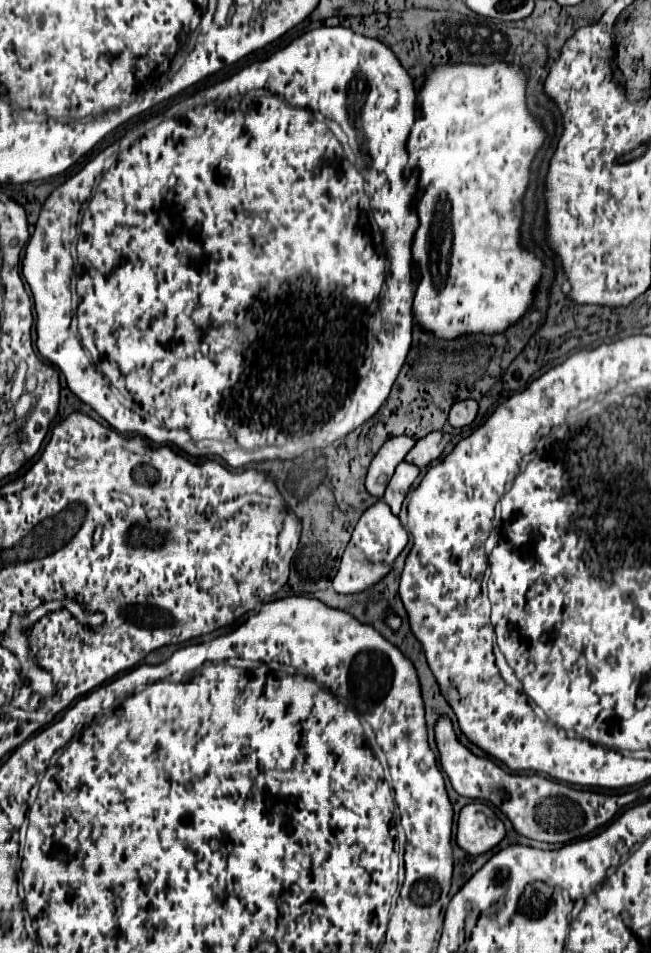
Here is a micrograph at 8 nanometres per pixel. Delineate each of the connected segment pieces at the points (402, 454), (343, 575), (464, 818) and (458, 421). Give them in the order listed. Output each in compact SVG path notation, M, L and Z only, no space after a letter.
M394 436L390 438L380 452L374 456L370 468L368 468L368 476L366 476L366 490L372 496L382 498L384 490L396 470L396 466L406 458L406 454L410 452L410 448L414 448L416 440L410 436Z
M384 500L376 502L362 514L362 518L358 520L352 532L348 548L342 556L340 570L336 572L332 582L334 590L338 594L356 594L372 588L394 568L394 562L400 556L400 552L406 548L406 544L408 544L408 534L400 518L390 512L390 506Z
M468 804L460 810L456 842L468 854L478 856L488 852L498 846L504 836L504 822L486 804Z
M464 400L464 402L458 402L452 406L450 410L450 418L448 422L454 426L454 428L462 428L462 426L468 426L476 420L478 416L478 402L474 400Z

